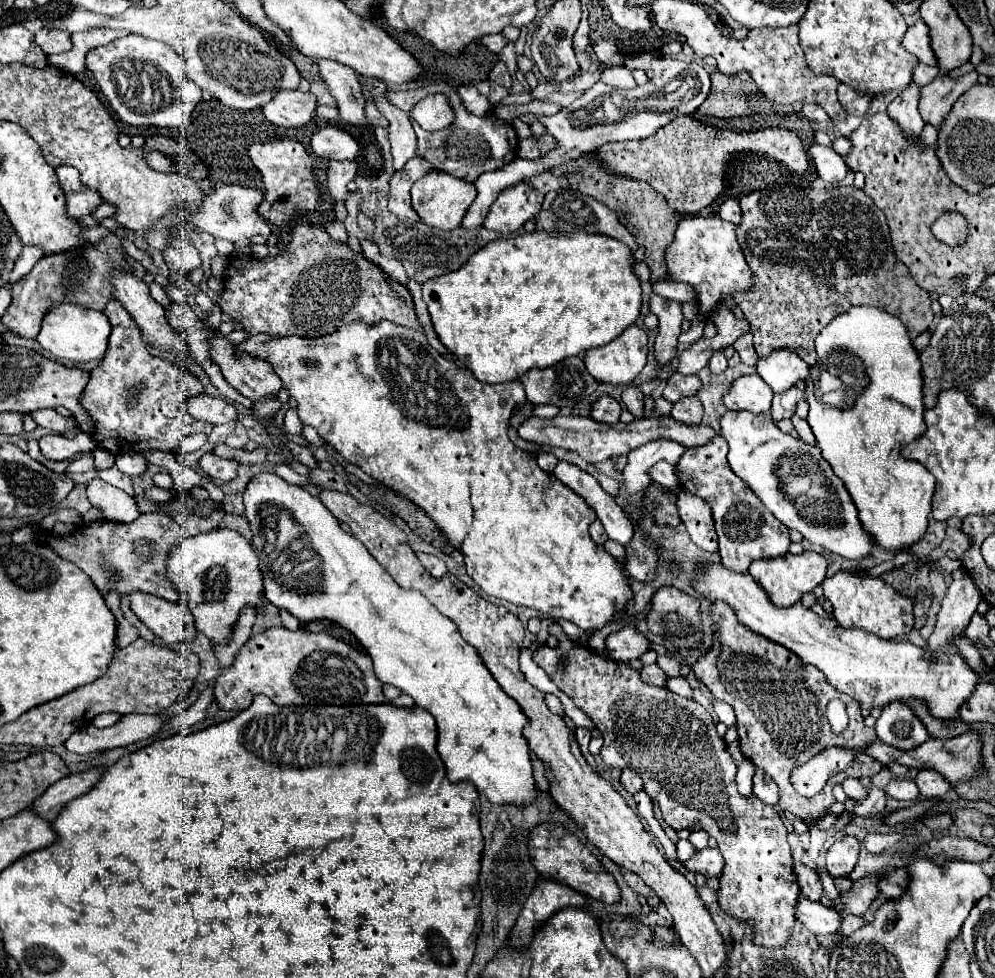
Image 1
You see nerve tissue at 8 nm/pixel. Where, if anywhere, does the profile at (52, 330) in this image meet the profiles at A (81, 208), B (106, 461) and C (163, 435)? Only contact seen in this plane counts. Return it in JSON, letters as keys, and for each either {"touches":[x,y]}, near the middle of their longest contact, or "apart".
{"A":"apart","B":"apart","C":{"touches":[109,333]}}

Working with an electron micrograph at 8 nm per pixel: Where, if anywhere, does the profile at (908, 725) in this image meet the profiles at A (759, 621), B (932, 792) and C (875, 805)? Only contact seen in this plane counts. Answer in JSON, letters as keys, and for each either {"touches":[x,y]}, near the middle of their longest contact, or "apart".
{"A":{"touches":[893,700]},"B":"apart","C":"apart"}

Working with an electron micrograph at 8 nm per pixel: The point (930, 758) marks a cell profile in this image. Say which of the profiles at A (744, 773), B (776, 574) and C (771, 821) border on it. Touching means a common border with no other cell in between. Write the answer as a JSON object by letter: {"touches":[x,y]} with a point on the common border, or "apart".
{"A":"apart","B":"apart","C":"apart"}

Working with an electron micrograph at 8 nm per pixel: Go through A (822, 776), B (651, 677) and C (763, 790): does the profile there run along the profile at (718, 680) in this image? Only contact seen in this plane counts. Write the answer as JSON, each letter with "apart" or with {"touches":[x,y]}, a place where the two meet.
{"A":{"touches":[830,778]},"B":"apart","C":{"touches":[773,780]}}

